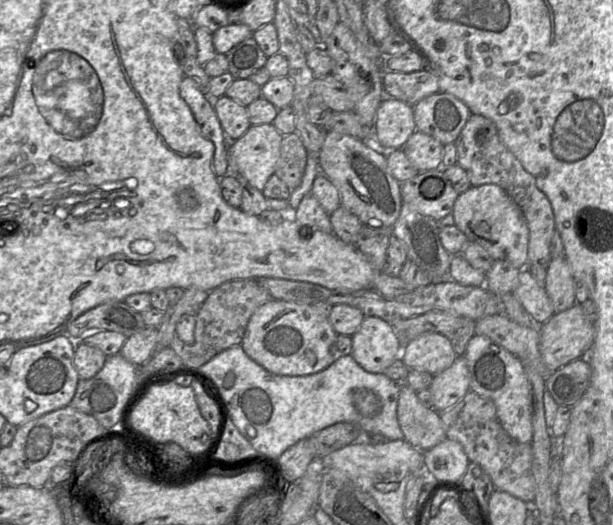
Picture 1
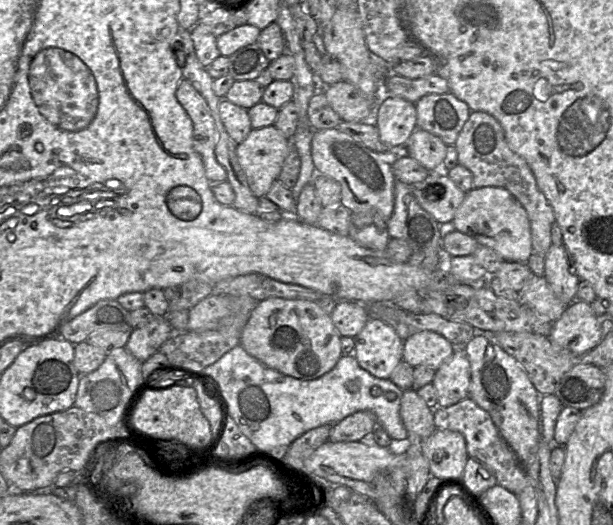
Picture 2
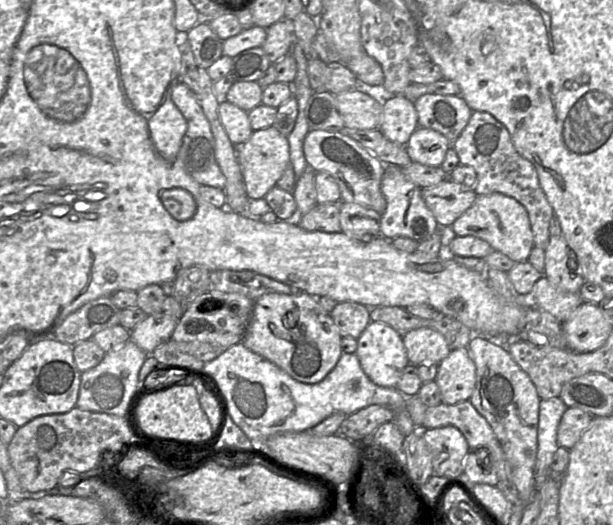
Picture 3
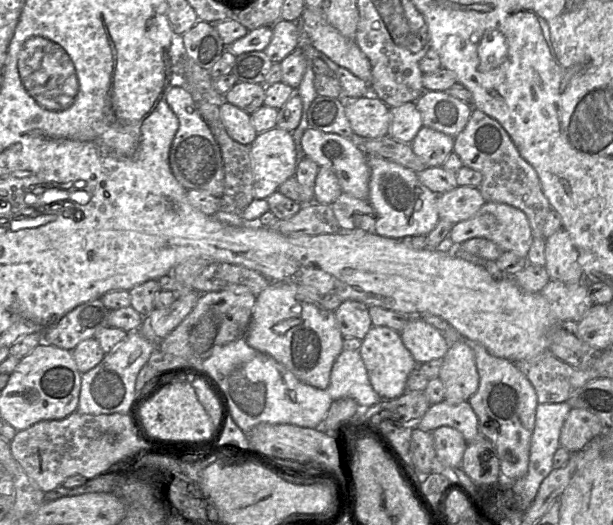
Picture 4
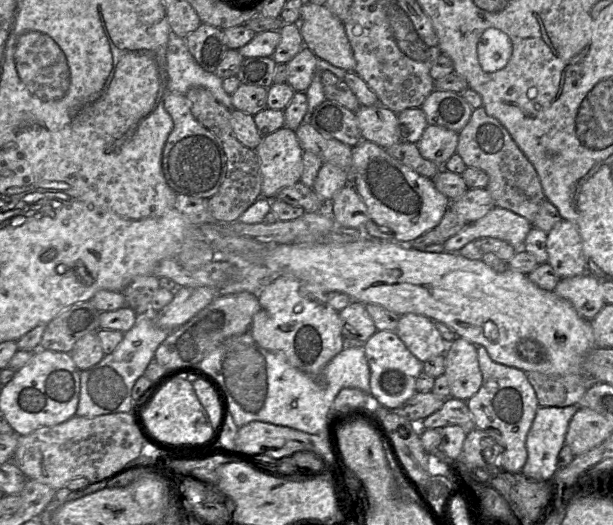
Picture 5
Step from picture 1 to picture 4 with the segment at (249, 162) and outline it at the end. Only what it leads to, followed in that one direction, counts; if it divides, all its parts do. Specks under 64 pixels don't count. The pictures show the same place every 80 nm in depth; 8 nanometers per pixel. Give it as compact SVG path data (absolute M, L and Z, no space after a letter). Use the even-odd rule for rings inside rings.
M273 128L259 133L250 145L254 198L267 199L296 173L298 151L292 133Z

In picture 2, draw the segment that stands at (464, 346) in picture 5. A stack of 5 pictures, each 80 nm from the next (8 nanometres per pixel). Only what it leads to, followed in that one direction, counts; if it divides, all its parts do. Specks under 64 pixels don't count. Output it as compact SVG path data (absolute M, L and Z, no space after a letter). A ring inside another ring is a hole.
M465 350L456 351L437 370L433 385L437 391L438 407L449 407L470 397L471 364Z

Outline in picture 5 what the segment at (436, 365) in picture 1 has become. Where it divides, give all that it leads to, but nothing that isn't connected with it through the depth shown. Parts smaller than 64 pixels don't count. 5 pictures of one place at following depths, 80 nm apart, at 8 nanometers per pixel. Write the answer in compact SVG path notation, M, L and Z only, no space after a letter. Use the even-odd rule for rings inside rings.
M414 313L401 315L395 332L422 363L444 355L449 345L443 339L436 323L424 315Z

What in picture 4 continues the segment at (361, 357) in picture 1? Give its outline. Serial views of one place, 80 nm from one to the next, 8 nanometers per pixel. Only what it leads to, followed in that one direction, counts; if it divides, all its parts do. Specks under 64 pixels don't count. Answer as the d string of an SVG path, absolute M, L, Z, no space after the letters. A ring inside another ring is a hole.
M372 326L362 340L359 352L367 369L370 383L382 400L392 400L405 393L407 379L419 364L404 345L400 332L386 326Z

